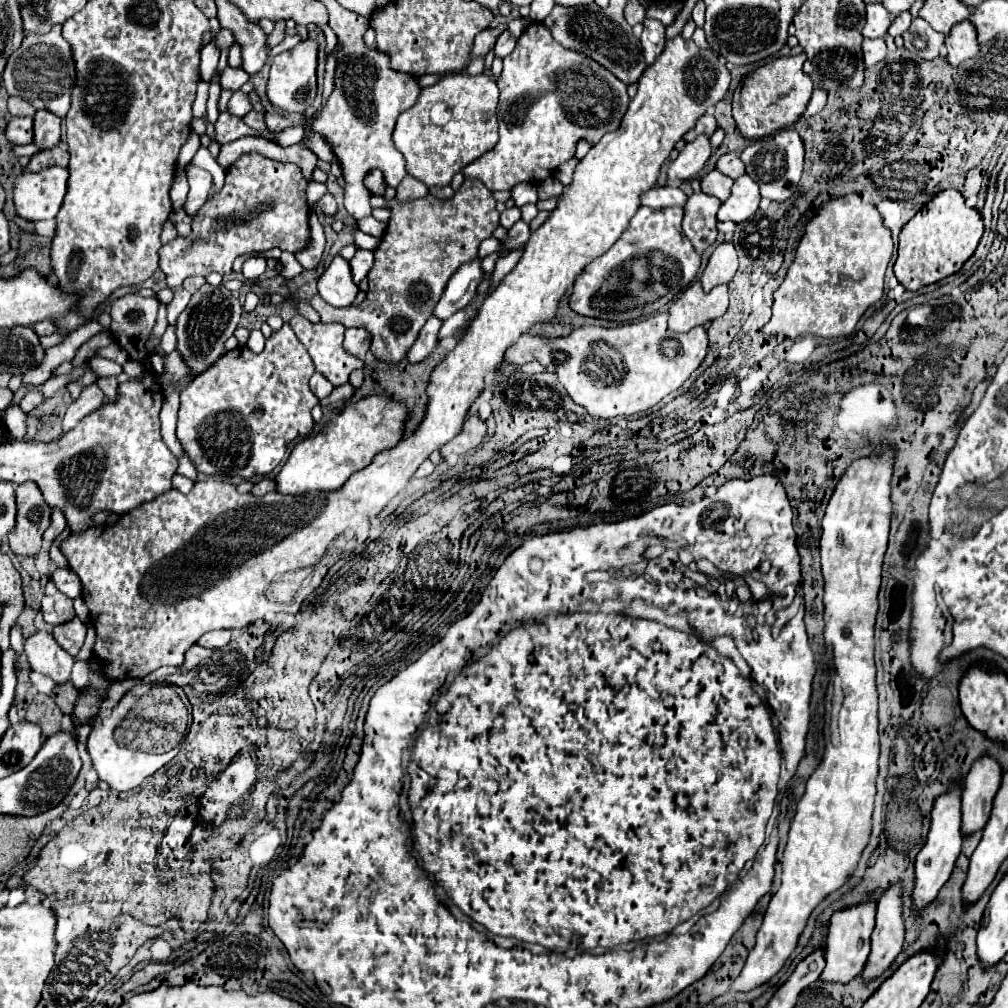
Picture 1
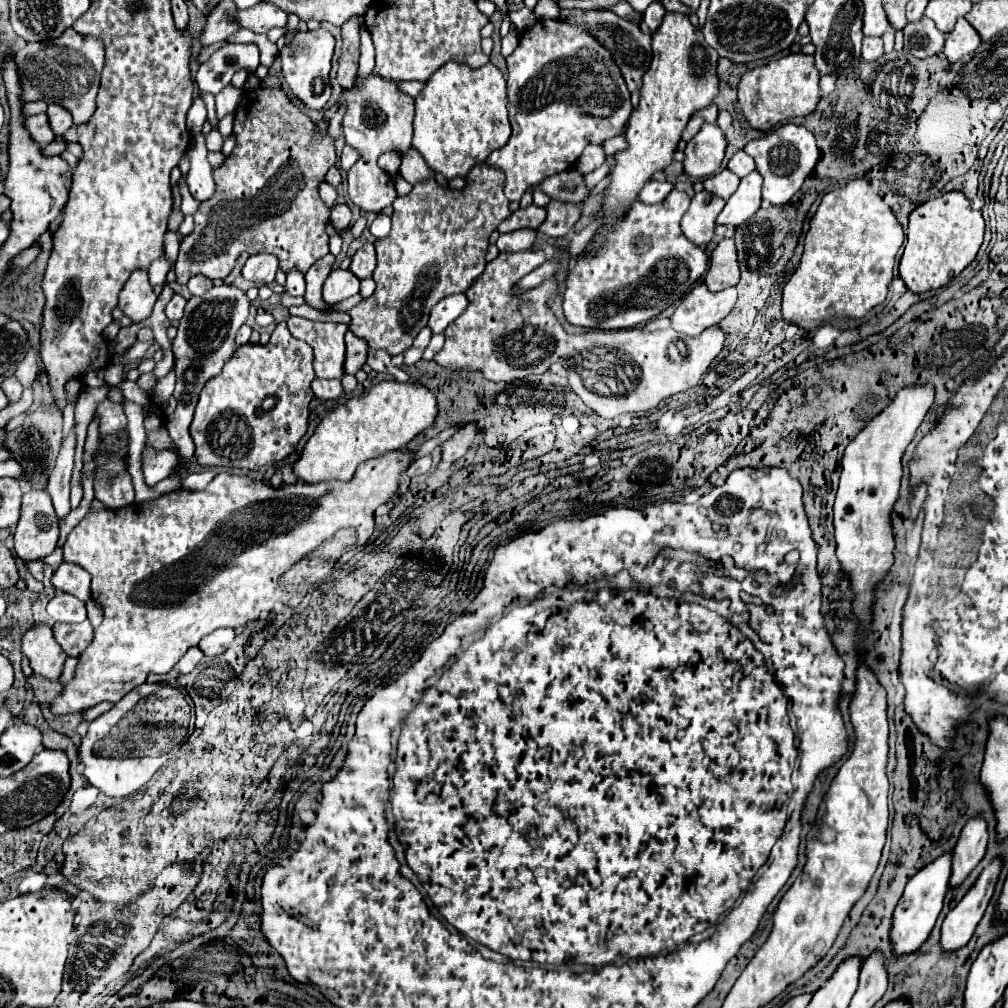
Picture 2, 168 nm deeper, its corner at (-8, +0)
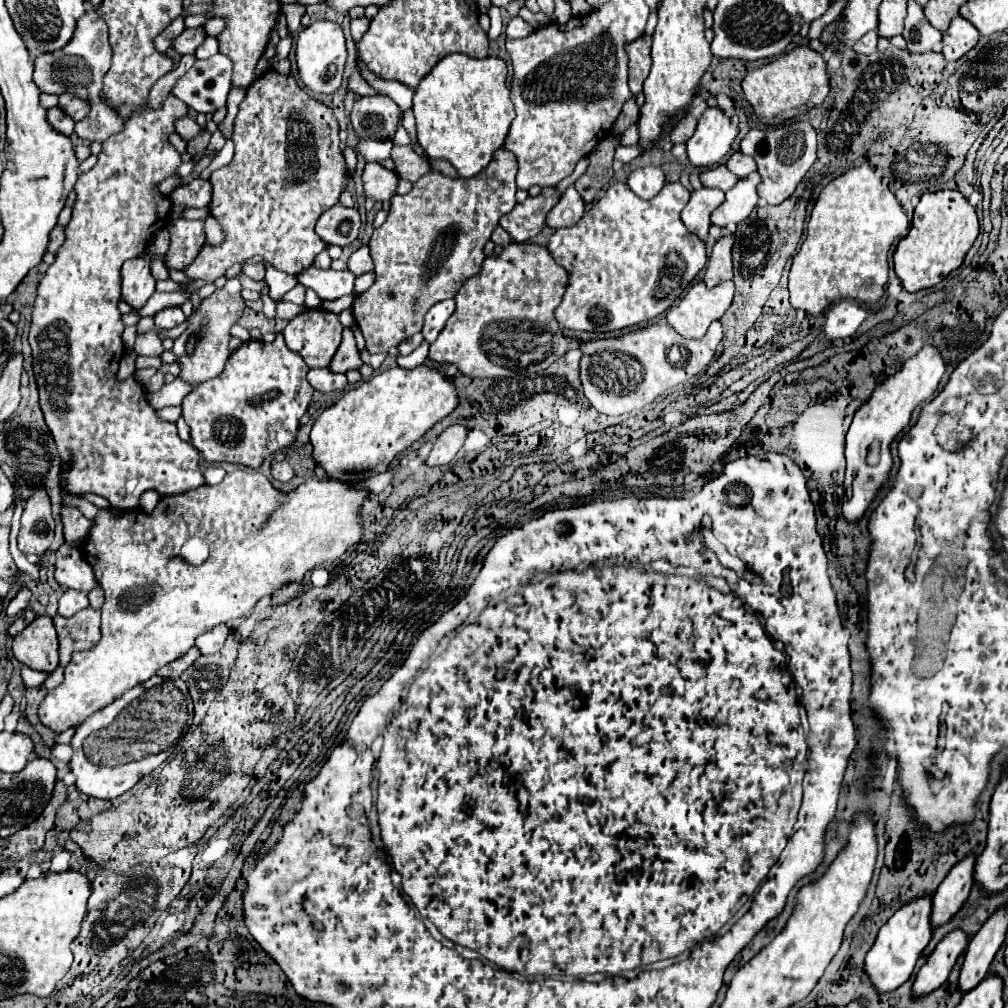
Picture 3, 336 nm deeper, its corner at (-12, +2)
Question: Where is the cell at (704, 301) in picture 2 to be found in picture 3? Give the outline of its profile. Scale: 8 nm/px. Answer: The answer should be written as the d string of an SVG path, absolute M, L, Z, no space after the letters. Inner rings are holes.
M696 282L688 288L686 296L668 310L668 324L684 338L702 338L714 320L720 320L730 308L734 298L734 282L720 282L708 288Z

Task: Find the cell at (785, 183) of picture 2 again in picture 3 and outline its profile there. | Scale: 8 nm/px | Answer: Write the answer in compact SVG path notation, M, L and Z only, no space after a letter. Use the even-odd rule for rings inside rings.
M792 122L766 130L754 128L742 140L740 152L750 154L758 164L758 172L762 176L762 184L758 186L760 198L768 200L768 204L782 204L792 196L816 160L816 130L808 122Z

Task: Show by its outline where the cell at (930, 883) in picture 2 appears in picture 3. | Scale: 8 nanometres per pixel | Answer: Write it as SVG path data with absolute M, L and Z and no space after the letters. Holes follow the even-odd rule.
M922 894L920 898L914 898L912 902L906 902L878 932L878 938L874 946L870 948L866 960L864 960L864 970L870 974L874 986L878 992L890 992L904 984L914 966L916 960L920 958L922 950L928 946L932 938L932 924L930 924L930 914L932 914L932 896Z

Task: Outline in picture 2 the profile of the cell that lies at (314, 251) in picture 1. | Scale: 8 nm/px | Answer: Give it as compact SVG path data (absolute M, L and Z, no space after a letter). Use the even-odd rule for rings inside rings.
M326 254L318 262L314 262L310 266L310 270L306 272L306 296L304 296L304 300L306 300L308 306L312 306L316 310L328 310L328 308L332 308L330 304L326 304L322 300L322 284L328 278L328 274L332 272L334 262L335 256Z

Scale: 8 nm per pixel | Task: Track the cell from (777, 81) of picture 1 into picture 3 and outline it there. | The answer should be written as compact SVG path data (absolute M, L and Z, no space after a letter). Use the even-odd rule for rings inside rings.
M798 46L792 52L752 70L742 80L742 90L746 100L752 104L754 114L766 126L778 126L784 120L806 114L810 108L822 104L830 92L826 62L824 58L808 46Z

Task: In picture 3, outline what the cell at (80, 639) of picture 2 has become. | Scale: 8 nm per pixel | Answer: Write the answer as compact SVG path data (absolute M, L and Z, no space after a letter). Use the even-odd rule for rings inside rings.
M86 608L72 618L54 616L54 626L60 640L60 666L70 662L72 652L88 650L100 640L100 612Z

